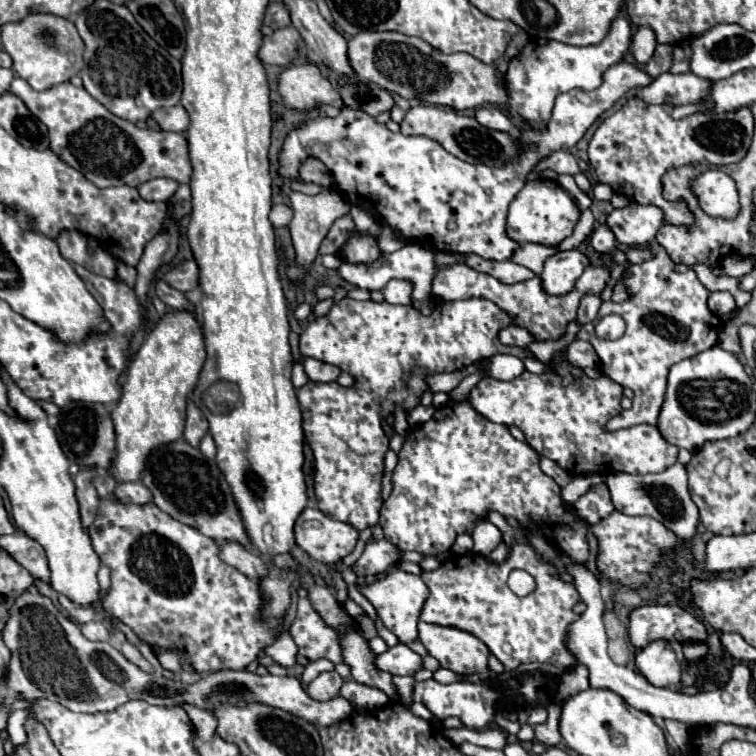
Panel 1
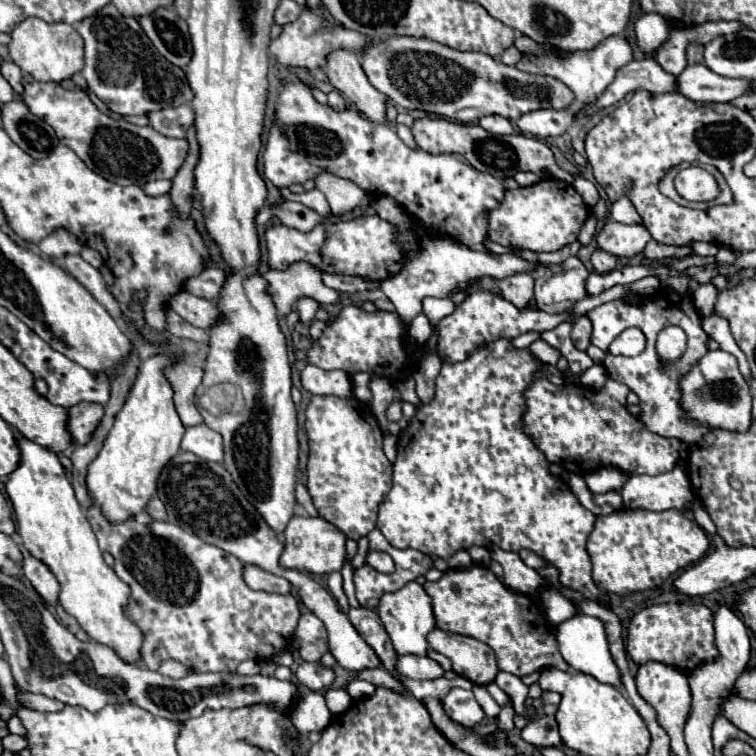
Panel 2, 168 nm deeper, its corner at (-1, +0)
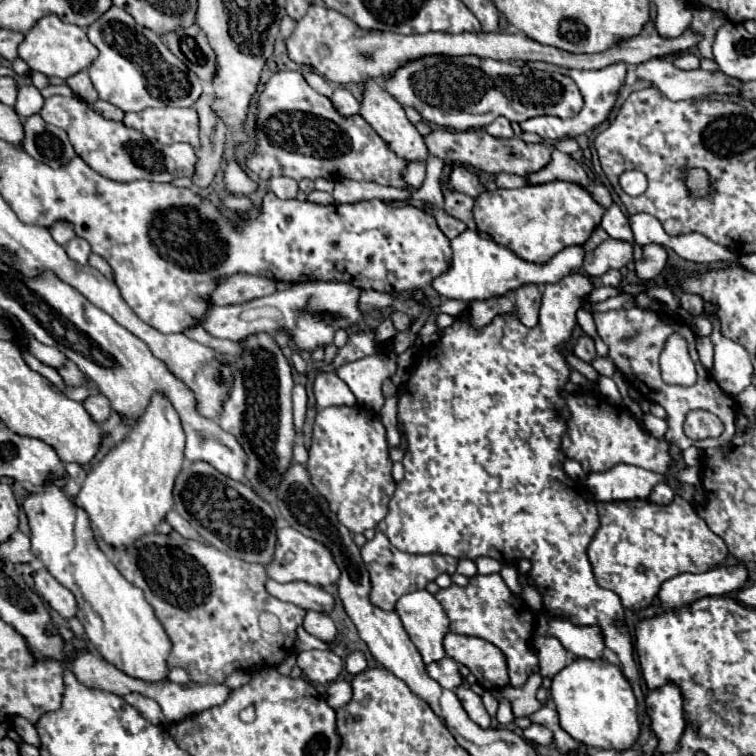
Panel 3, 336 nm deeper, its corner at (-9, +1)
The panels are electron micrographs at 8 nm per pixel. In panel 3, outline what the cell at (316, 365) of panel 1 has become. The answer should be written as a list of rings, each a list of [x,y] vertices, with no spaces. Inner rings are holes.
[[[319,373],[313,385],[317,407],[333,407],[333,405],[355,405],[357,399],[349,391],[349,387],[335,373]]]

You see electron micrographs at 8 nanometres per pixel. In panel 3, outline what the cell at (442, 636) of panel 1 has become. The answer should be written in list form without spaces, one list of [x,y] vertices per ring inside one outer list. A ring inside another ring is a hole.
[[[447,633],[443,647],[451,659],[465,665],[479,679],[483,689],[493,691],[509,685],[505,657],[493,643],[479,637]]]

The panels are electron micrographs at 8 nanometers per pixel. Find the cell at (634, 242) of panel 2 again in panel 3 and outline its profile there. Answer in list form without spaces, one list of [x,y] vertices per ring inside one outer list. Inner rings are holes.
[[[607,239],[593,253],[587,253],[581,271],[583,275],[597,279],[609,269],[623,269],[629,261],[633,261],[633,245],[625,241]]]

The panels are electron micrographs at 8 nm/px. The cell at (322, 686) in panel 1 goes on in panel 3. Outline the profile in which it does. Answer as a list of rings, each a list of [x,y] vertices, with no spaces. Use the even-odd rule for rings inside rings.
[[[303,651],[297,655],[297,665],[315,683],[331,683],[343,669],[343,661],[333,651]]]

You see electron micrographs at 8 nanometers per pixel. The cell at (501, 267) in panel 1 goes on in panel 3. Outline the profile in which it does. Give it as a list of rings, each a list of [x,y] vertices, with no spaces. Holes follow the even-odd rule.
[[[523,285],[517,289],[515,309],[525,327],[537,325],[539,307],[541,307],[541,291],[537,289],[537,285]]]

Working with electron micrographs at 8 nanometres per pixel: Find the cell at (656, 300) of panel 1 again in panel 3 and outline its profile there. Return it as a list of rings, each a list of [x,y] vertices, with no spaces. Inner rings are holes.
[[[617,309],[617,311],[607,311],[607,313],[593,313],[593,317],[595,317],[595,325],[597,325],[599,337],[609,347],[609,357],[613,359],[613,363],[617,365],[617,369],[623,373],[623,377],[627,379],[627,383],[631,387],[635,387],[645,399],[649,399],[653,403],[659,403],[667,411],[669,431],[665,435],[665,439],[669,443],[677,445],[679,449],[687,449],[691,445],[695,445],[699,449],[711,449],[711,447],[727,447],[731,443],[731,439],[735,435],[737,401],[733,401],[723,391],[719,393],[719,385],[715,383],[715,379],[707,371],[703,373],[703,365],[699,361],[699,355],[697,355],[697,373],[699,373],[699,379],[697,379],[697,383],[693,387],[667,385],[661,379],[661,373],[659,373],[659,355],[661,355],[661,351],[665,347],[667,337],[671,333],[679,333],[681,337],[687,339],[687,343],[691,347],[695,345],[695,333],[687,325],[683,325],[683,323],[679,323],[675,319],[663,319],[655,311],[649,311],[649,309]],[[691,409],[705,409],[705,411],[715,413],[723,421],[723,425],[725,425],[723,435],[717,437],[717,439],[703,439],[703,441],[695,441],[695,443],[689,437],[685,437],[685,433],[683,433],[683,421],[685,421],[685,415]]]

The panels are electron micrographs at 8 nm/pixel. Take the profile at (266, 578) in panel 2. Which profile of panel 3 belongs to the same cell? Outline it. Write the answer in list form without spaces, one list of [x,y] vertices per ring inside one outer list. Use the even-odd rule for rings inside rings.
[[[269,579],[265,583],[265,587],[273,597],[287,601],[287,603],[293,603],[293,605],[299,605],[305,611],[331,613],[333,607],[335,607],[333,597],[325,589],[315,587],[315,585],[307,585],[307,583],[301,583],[301,581],[279,585],[277,581]]]

